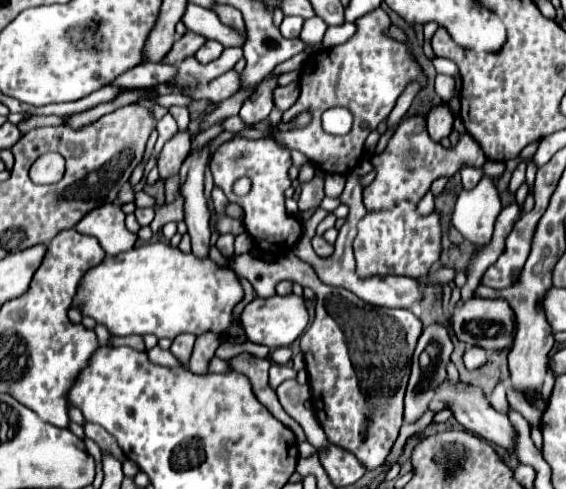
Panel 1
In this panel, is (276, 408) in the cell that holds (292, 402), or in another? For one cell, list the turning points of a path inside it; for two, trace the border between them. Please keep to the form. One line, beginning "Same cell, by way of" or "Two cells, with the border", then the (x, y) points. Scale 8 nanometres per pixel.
Two cells, with the border (278, 390), (281, 406), (283, 406), (285, 412), (293, 420), (296, 420), (301, 425), (307, 441)

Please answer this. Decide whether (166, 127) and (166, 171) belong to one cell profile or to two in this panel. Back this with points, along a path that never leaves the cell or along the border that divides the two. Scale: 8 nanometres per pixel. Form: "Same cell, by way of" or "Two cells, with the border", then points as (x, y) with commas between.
Two cells, with the border (156, 155), (158, 153), (161, 153), (161, 150), (166, 146), (166, 143), (168, 141), (171, 141), (171, 138), (174, 138), (179, 131)

